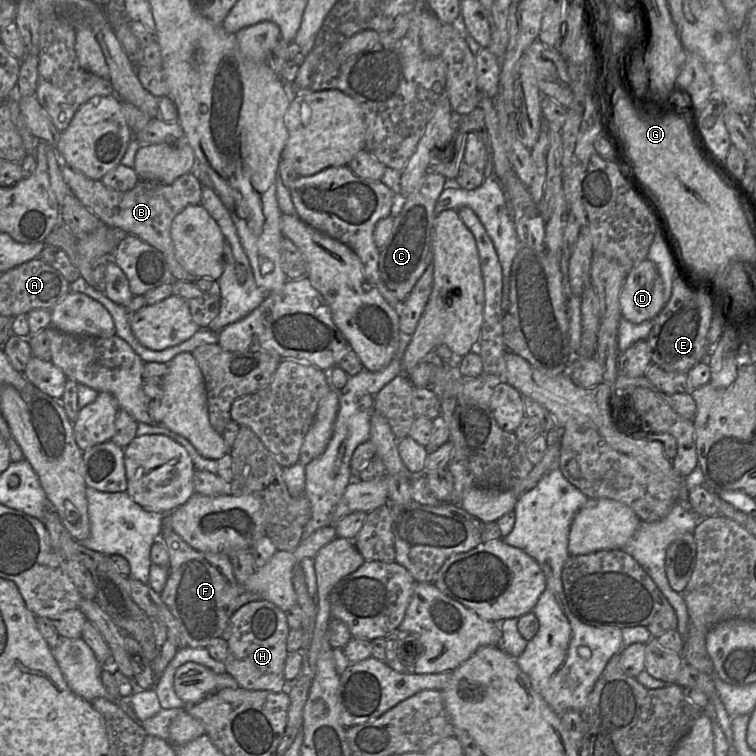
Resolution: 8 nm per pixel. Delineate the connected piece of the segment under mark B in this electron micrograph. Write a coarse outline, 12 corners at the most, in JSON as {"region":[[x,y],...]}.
{"region":[[63,162],[60,172],[102,223],[163,254],[174,280],[196,278],[176,260],[170,233],[202,185],[186,173],[169,185],[106,187]]}

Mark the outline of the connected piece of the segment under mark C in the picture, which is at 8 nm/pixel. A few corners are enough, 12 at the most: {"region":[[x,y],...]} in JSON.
{"region":[[426,173],[373,239],[381,280],[403,302],[432,263],[446,178]]}

